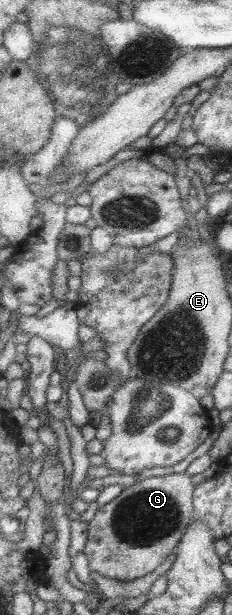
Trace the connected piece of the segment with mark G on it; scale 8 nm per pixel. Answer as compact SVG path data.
M186 472L148 477L123 488L113 501L101 506L88 524L88 539L84 553L96 573L122 581L135 581L152 573L166 558L172 558L180 538L193 519L193 476Z

